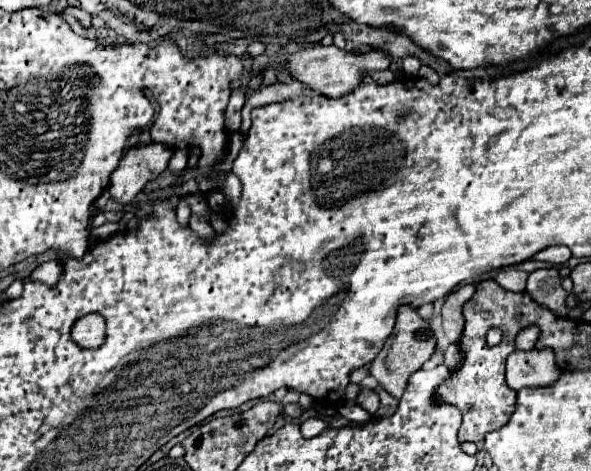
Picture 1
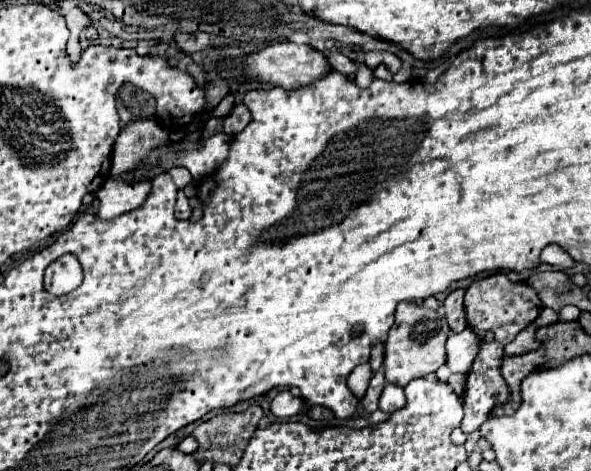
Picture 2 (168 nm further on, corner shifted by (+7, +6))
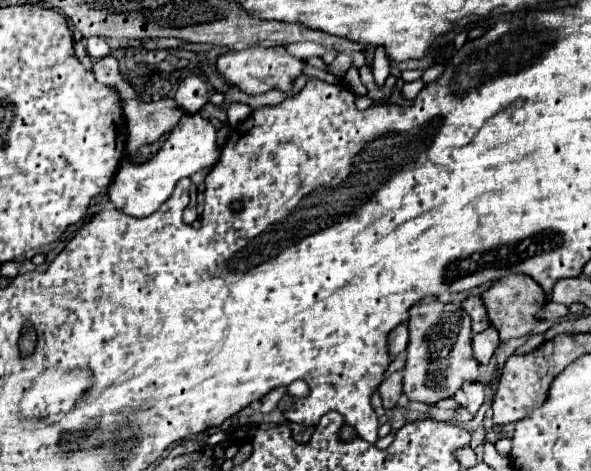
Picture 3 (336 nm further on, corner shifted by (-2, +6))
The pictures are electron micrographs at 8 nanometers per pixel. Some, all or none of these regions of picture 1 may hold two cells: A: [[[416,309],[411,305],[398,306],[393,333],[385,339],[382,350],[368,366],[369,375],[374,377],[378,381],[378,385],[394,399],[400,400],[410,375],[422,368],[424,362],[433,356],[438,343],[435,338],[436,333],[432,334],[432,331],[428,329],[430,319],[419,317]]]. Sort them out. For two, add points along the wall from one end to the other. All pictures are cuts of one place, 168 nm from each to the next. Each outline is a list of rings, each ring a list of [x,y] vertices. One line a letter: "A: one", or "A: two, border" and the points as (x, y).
A: one

